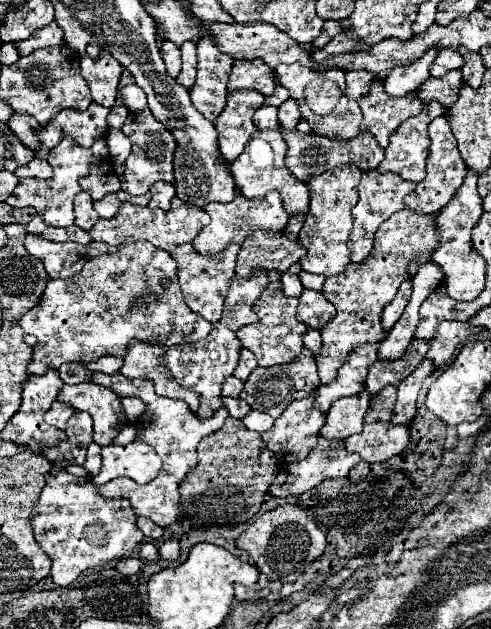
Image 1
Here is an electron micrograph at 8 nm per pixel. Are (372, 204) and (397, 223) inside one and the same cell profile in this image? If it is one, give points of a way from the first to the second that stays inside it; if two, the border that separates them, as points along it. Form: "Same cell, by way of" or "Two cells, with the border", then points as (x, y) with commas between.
Two cells, with the border (351, 261), (361, 264), (365, 259), (368, 259), (373, 250), (378, 228), (394, 212), (399, 212), (405, 207)

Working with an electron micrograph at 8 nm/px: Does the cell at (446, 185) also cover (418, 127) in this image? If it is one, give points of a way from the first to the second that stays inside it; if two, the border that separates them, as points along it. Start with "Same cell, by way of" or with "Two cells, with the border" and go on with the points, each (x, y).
Two cells, with the border (417, 183), (420, 183), (426, 177), (426, 160), (431, 144), (428, 126), (438, 116), (445, 115)

